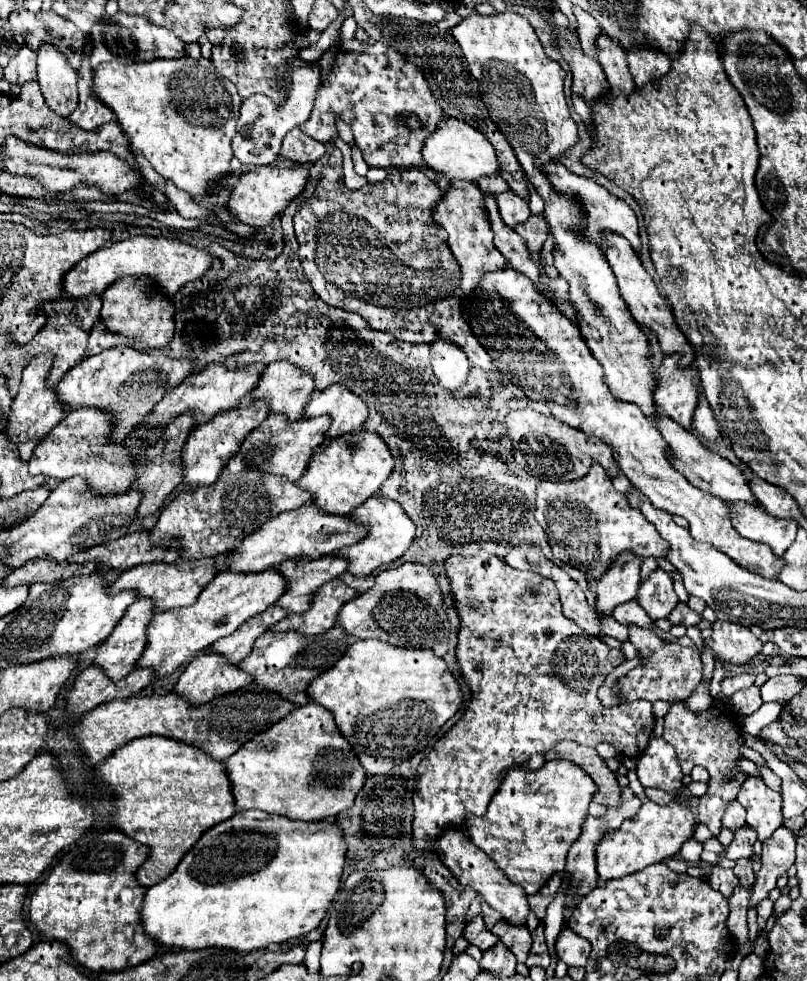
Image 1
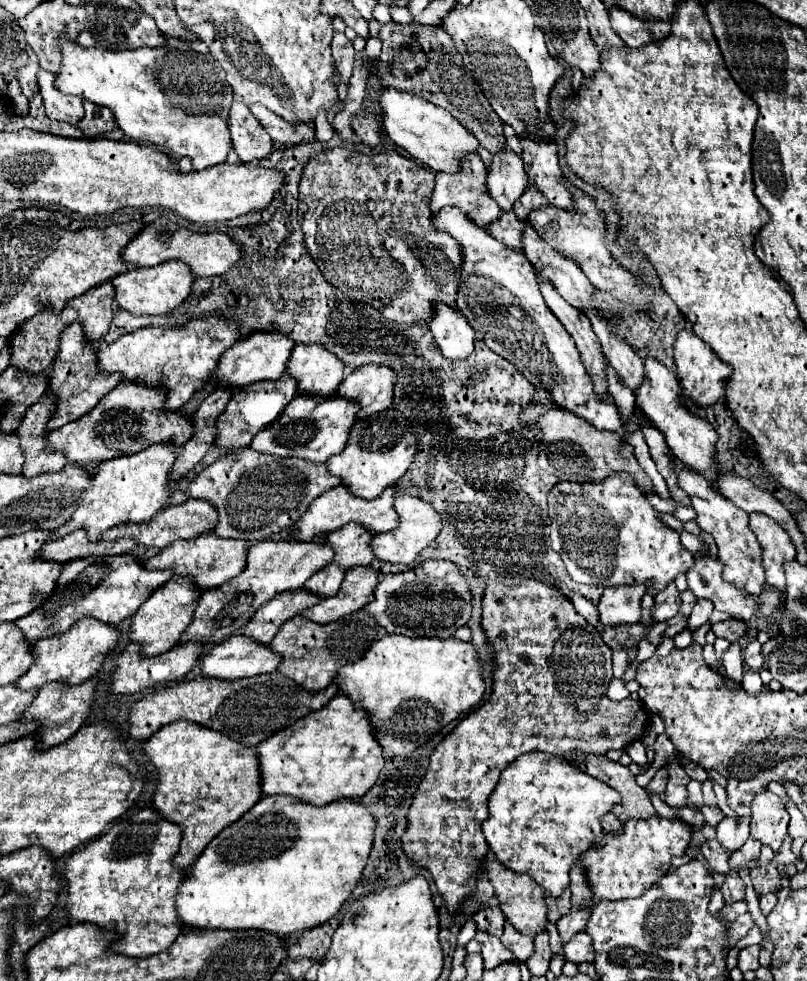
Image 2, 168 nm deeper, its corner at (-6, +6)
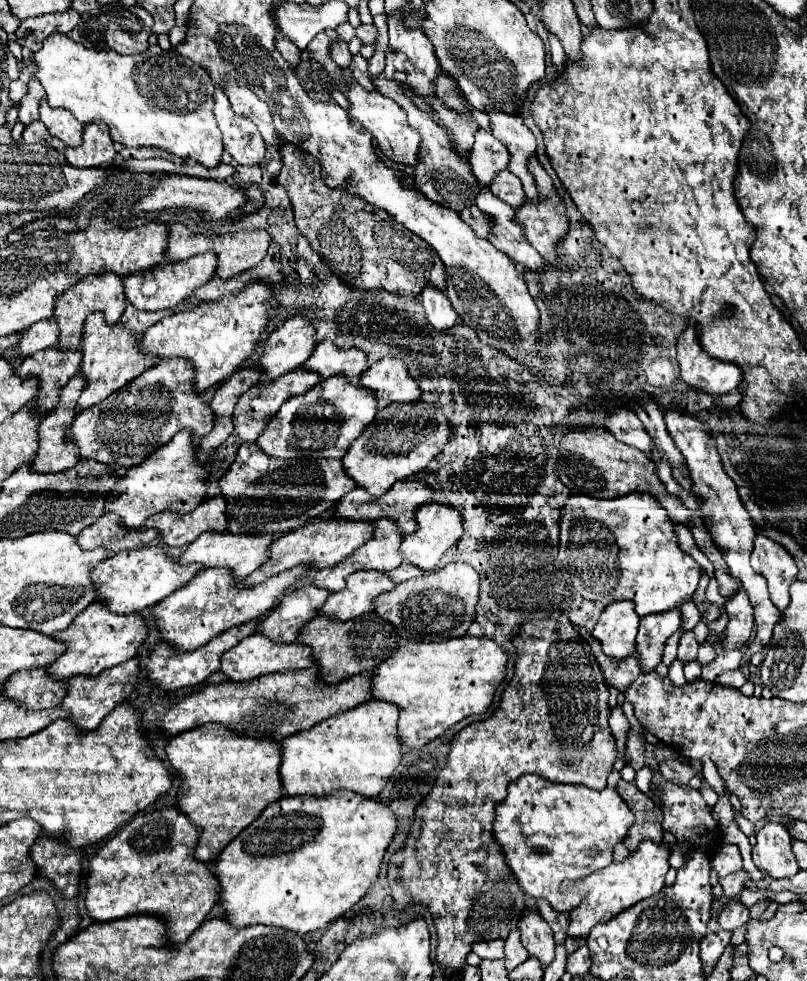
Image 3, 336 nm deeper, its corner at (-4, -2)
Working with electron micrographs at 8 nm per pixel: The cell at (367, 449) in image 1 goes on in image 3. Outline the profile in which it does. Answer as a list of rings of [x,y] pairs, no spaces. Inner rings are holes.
[[[411,402],[411,404],[393,404],[393,410],[405,412],[381,412],[377,420],[359,436],[349,452],[343,458],[345,472],[357,482],[357,486],[367,492],[381,496],[385,494],[397,480],[405,480],[429,466],[429,462],[441,454],[443,446],[453,438],[451,422],[441,412],[441,408],[427,402]],[[423,410],[431,410],[431,416],[425,418]]]

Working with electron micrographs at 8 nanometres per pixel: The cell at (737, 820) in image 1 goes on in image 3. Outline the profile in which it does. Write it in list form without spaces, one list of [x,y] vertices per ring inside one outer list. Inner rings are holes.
[[[723,844],[721,850],[717,850],[717,854],[713,856],[711,868],[717,872],[719,878],[725,878],[725,876],[729,876],[733,872],[741,872],[743,862],[741,862],[739,848],[735,844]]]

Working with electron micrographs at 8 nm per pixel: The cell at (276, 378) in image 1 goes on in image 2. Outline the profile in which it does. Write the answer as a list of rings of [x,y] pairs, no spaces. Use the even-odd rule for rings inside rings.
[[[295,346],[287,362],[287,370],[297,382],[297,394],[307,392],[307,396],[333,396],[343,380],[345,366],[341,360],[323,346]]]

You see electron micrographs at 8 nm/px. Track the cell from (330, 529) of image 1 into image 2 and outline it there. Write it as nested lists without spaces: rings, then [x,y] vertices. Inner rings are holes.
[[[335,486],[327,492],[323,492],[319,498],[315,498],[309,504],[309,508],[295,522],[295,528],[289,532],[289,538],[297,540],[297,542],[313,542],[313,540],[321,538],[323,534],[339,530],[343,524],[349,524],[349,522],[361,524],[363,528],[367,528],[373,534],[389,532],[391,528],[399,526],[399,516],[393,508],[393,496],[395,496],[395,490],[387,488],[387,492],[383,492],[383,496],[379,496],[379,500],[359,500],[357,496],[347,492],[347,488]]]

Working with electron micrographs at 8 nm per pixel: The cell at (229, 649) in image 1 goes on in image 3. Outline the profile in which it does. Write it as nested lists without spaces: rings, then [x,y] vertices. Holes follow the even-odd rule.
[[[313,584],[295,588],[293,594],[283,594],[279,606],[265,616],[259,632],[277,642],[295,642],[305,624],[319,614],[327,596],[327,590]]]

